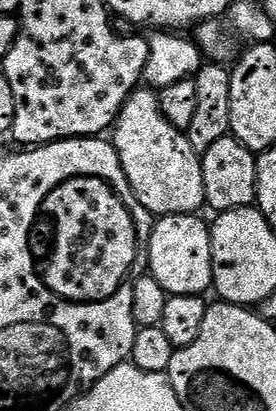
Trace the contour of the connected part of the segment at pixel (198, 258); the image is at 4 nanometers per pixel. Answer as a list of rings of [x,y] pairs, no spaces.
[[[179,213],[159,218],[152,226],[147,272],[158,279],[171,296],[199,297],[212,289],[212,230],[209,222],[202,218],[200,215]]]

